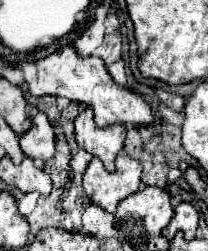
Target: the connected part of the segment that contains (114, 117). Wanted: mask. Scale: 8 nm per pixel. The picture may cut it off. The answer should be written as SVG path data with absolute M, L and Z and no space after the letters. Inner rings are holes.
M70 46L52 52L52 60L42 60L42 68L36 66L38 62L22 62L18 68L24 70L24 80L30 88L32 96L68 96L72 102L84 104L86 108L94 110L94 120L98 126L110 124L134 124L140 128L154 124L154 112L150 104L130 88L118 86L112 76L108 74L104 62L96 56L78 56Z

